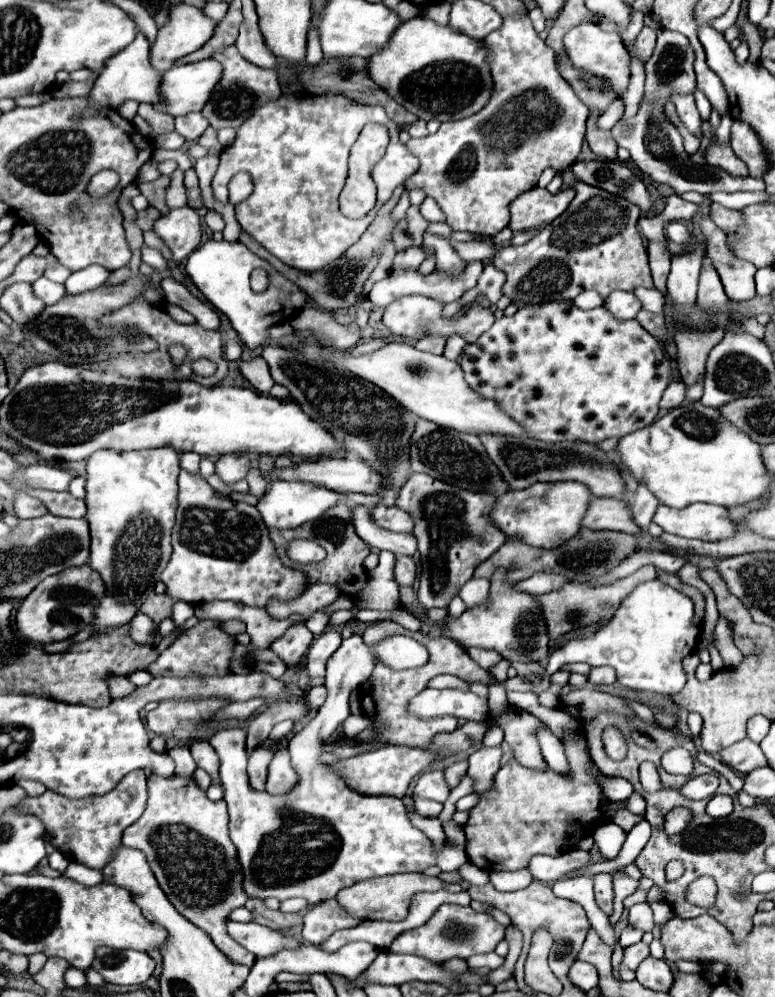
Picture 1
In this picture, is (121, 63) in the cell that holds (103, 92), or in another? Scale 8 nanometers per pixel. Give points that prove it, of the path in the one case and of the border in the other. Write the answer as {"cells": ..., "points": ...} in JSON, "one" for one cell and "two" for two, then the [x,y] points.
{"cells":"one","points":[[115,78]]}

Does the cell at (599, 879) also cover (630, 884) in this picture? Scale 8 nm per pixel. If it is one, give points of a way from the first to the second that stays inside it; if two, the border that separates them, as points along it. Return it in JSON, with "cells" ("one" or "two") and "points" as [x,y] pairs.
{"cells":"two","points":[[609,917],[613,914],[615,896],[612,875]]}

